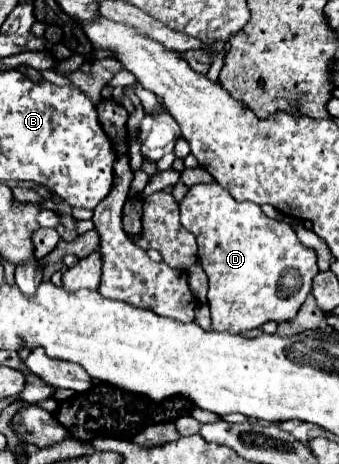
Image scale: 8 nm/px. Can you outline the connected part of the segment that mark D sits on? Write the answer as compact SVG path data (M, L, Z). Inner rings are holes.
M218 183L194 185L180 203L182 225L196 235L198 259L208 275L212 329L244 333L266 321L290 321L318 275L316 255L306 249L288 223L274 221L256 203L236 203Z

